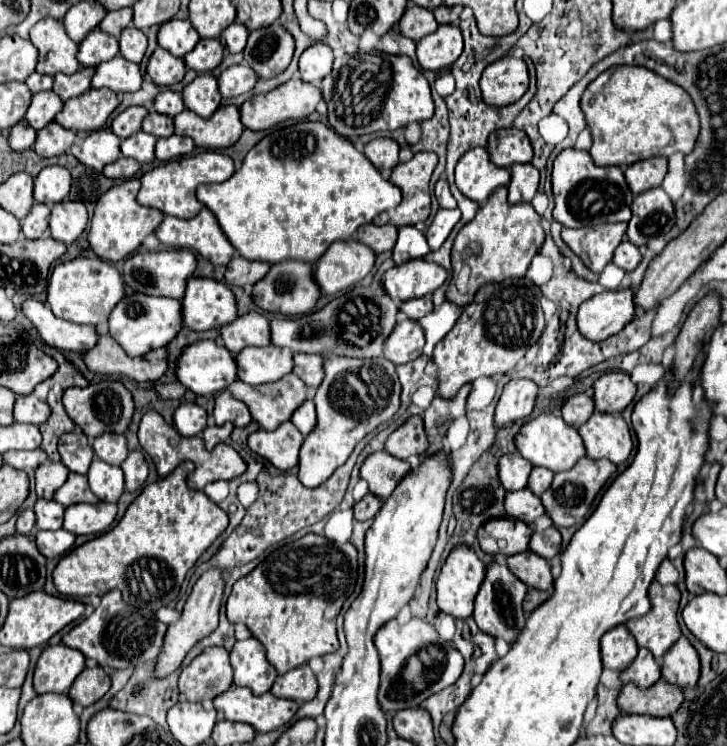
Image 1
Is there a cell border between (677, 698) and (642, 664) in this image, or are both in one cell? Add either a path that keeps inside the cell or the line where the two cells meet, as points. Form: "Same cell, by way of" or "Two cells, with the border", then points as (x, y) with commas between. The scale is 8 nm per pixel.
Two cells, with the border (624, 686), (627, 683), (634, 683), (641, 689), (648, 689), (662, 678)

